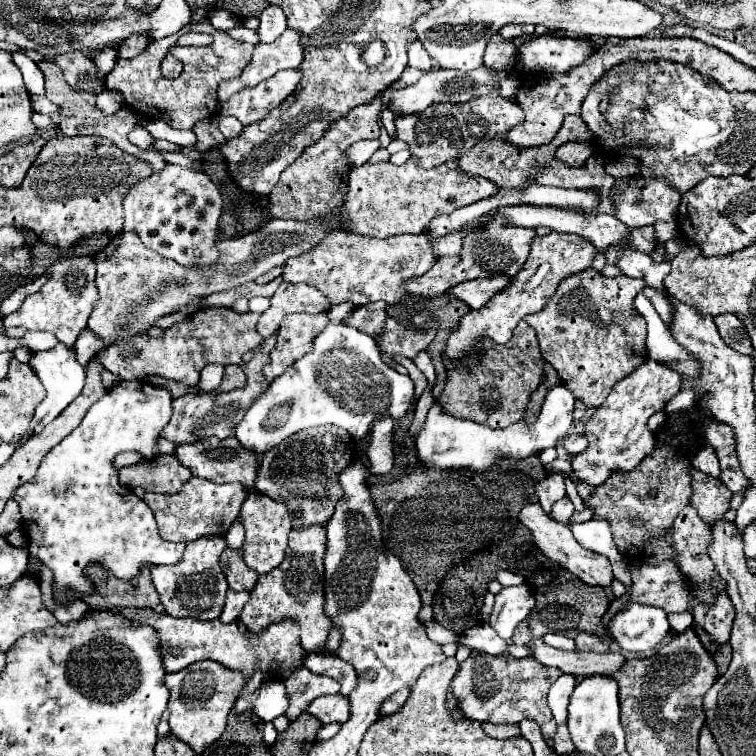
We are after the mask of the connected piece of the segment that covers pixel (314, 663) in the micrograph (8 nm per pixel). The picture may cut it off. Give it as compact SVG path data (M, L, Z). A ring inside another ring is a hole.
M309 654L305 658L305 666L313 674L323 674L339 682L341 696L349 696L351 690L357 686L357 672L353 670L353 666L349 666L349 662L341 660L335 654Z

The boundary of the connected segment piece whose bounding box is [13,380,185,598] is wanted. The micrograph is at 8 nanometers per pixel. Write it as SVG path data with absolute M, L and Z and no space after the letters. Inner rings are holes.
M121 380L117 386L105 392L101 400L97 400L81 424L57 444L57 452L49 452L37 470L37 478L27 484L21 484L13 492L13 500L19 504L21 520L27 528L23 528L29 540L29 552L43 560L55 574L53 590L63 598L67 588L73 588L77 594L89 594L91 582L83 576L83 568L89 562L101 562L111 574L121 580L129 580L137 576L137 568L141 562L151 564L175 564L181 560L185 544L165 542L159 532L155 518L149 506L135 496L127 486L119 482L119 468L113 464L119 452L135 450L141 452L143 458L153 458L157 454L157 436L167 426L171 416L171 394L165 388L155 388L151 384L143 384L139 380Z

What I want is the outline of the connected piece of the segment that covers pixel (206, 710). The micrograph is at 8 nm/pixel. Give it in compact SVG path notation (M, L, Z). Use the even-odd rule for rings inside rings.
M201 660L193 666L167 674L165 684L171 690L169 696L169 726L171 734L175 738L181 738L185 744L189 744L197 754L201 754L211 742L215 742L227 728L227 714L231 706L235 704L239 692L245 686L245 678L241 674L225 670L225 666L213 662L213 660Z

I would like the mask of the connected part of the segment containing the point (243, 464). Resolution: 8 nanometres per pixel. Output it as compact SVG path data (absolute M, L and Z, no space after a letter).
M229 436L225 440L219 438L207 438L207 440L199 440L193 444L179 444L175 446L175 454L173 454L181 466L189 468L193 472L193 476L199 478L207 478L215 484L225 484L225 482L241 482L243 486L253 486L255 484L255 476L257 476L257 456L251 450L245 450L237 438Z

